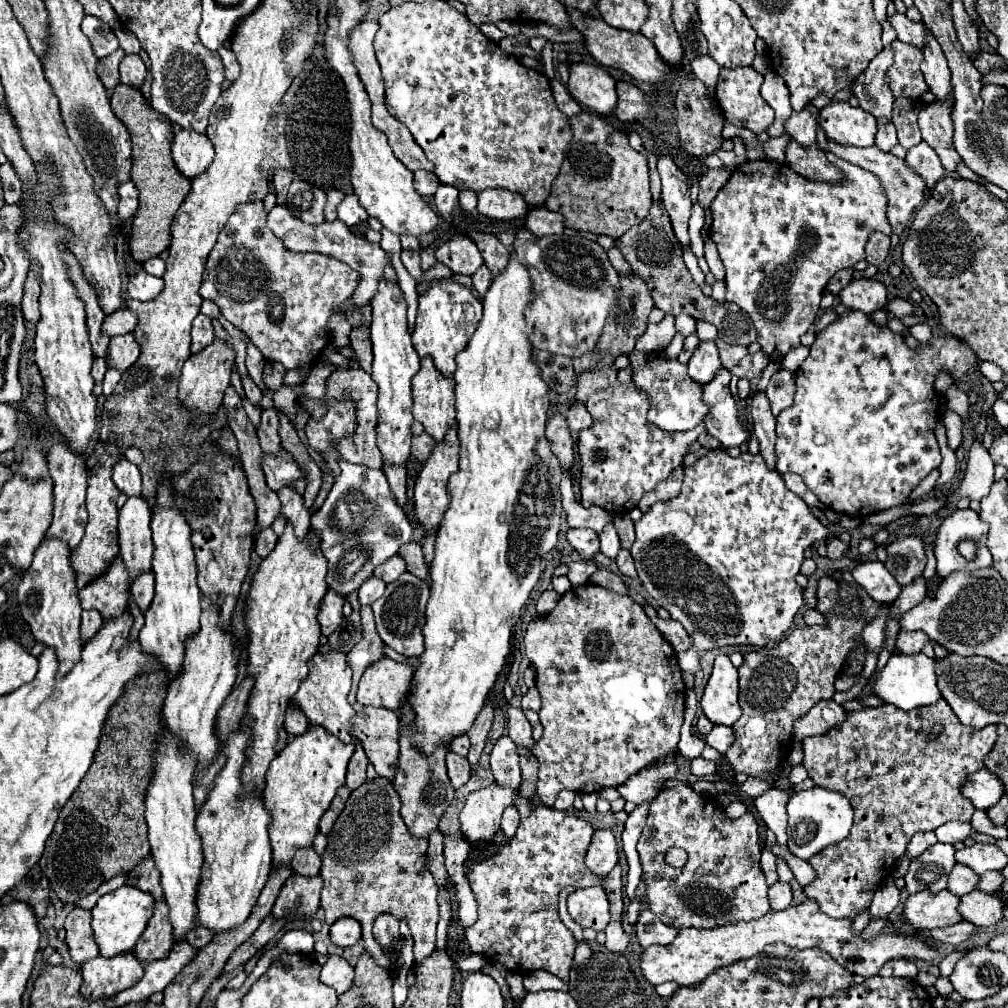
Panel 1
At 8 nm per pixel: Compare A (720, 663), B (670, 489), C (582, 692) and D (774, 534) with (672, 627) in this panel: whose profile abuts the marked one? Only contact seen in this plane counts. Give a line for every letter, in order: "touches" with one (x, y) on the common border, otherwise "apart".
A: apart
B: apart
C: touches (668, 642)
D: touches (686, 634)

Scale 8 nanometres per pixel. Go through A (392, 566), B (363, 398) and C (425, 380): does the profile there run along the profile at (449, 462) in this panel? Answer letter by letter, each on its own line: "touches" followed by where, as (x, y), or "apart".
A: apart
B: apart
C: touches (445, 431)

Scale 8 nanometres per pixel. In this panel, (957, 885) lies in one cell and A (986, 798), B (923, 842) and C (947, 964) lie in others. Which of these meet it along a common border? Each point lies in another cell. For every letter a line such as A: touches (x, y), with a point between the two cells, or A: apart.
A: apart
B: apart
C: apart

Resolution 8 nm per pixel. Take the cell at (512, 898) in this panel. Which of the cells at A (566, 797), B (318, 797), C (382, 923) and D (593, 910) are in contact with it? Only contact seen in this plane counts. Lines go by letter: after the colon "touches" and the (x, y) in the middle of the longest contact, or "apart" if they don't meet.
A: touches (562, 810)
B: apart
C: apart
D: touches (589, 886)

